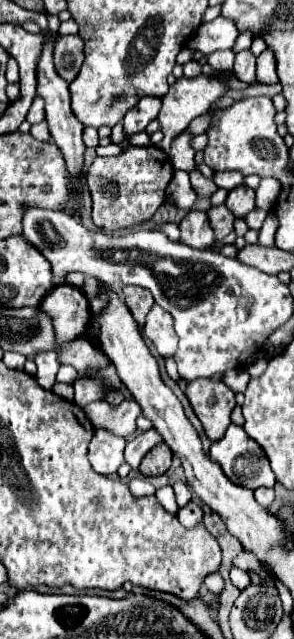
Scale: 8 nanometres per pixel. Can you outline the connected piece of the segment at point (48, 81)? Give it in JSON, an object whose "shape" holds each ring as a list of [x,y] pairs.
{"shape":[[[49,39],[45,43],[45,49],[43,49],[41,59],[39,59],[39,67],[37,67],[37,93],[45,99],[45,113],[47,113],[49,131],[51,131],[53,143],[61,149],[61,153],[63,153],[63,157],[67,161],[67,175],[71,179],[75,179],[83,171],[83,153],[85,153],[85,145],[83,145],[83,139],[81,139],[83,125],[79,125],[77,117],[71,113],[67,81],[61,79],[59,73],[55,71],[55,65],[53,65],[53,45],[55,45],[55,41]]]}

